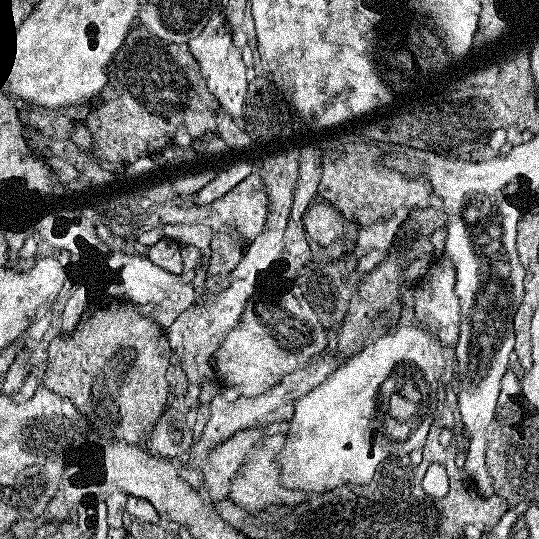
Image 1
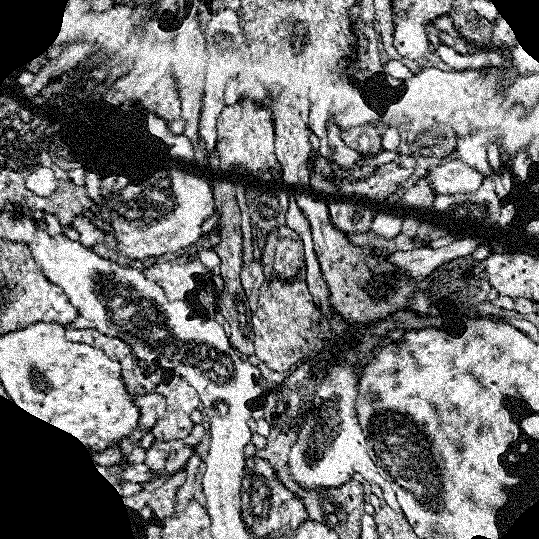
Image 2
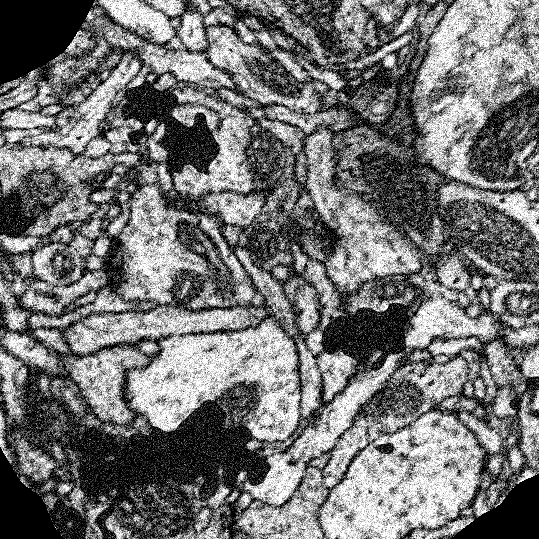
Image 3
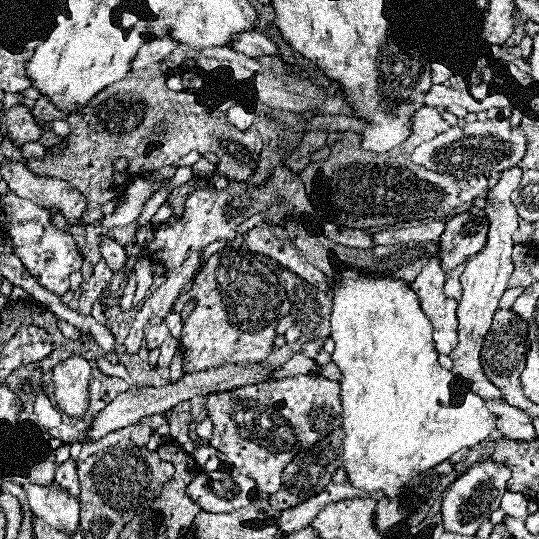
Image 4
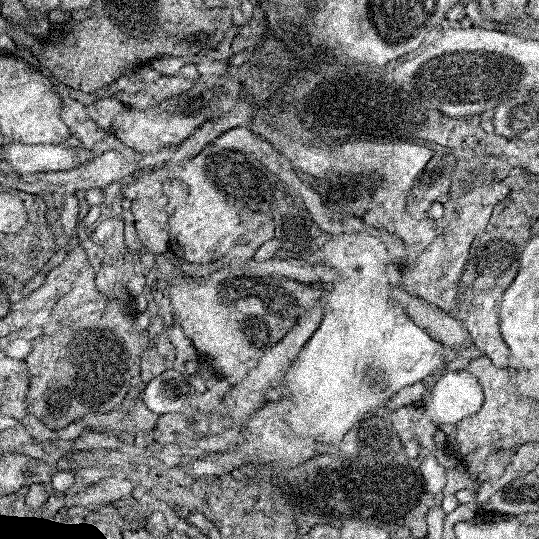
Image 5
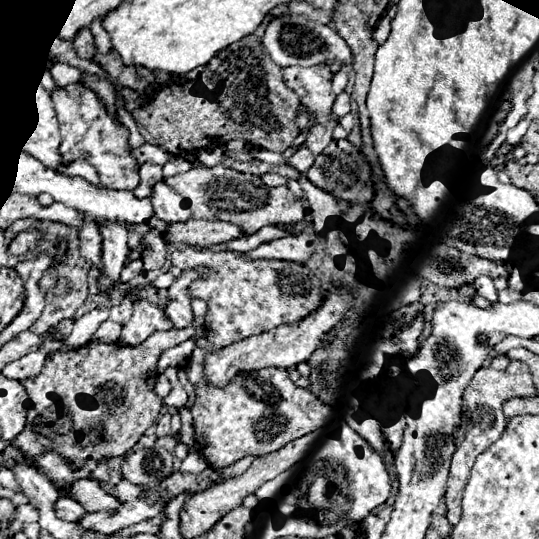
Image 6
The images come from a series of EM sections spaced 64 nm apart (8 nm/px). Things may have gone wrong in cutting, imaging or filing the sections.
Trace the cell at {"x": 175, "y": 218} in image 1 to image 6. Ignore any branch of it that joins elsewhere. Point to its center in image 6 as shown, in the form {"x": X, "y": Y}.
{"x": 245, "y": 296}

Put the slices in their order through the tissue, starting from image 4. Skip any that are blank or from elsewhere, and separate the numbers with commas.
4, 5, 3, 6, 2, 1

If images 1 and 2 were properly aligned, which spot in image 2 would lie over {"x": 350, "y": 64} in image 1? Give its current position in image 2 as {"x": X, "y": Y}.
{"x": 412, "y": 397}

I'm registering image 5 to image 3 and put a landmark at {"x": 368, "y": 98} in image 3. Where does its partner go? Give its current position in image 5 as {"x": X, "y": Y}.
{"x": 256, "y": 57}

